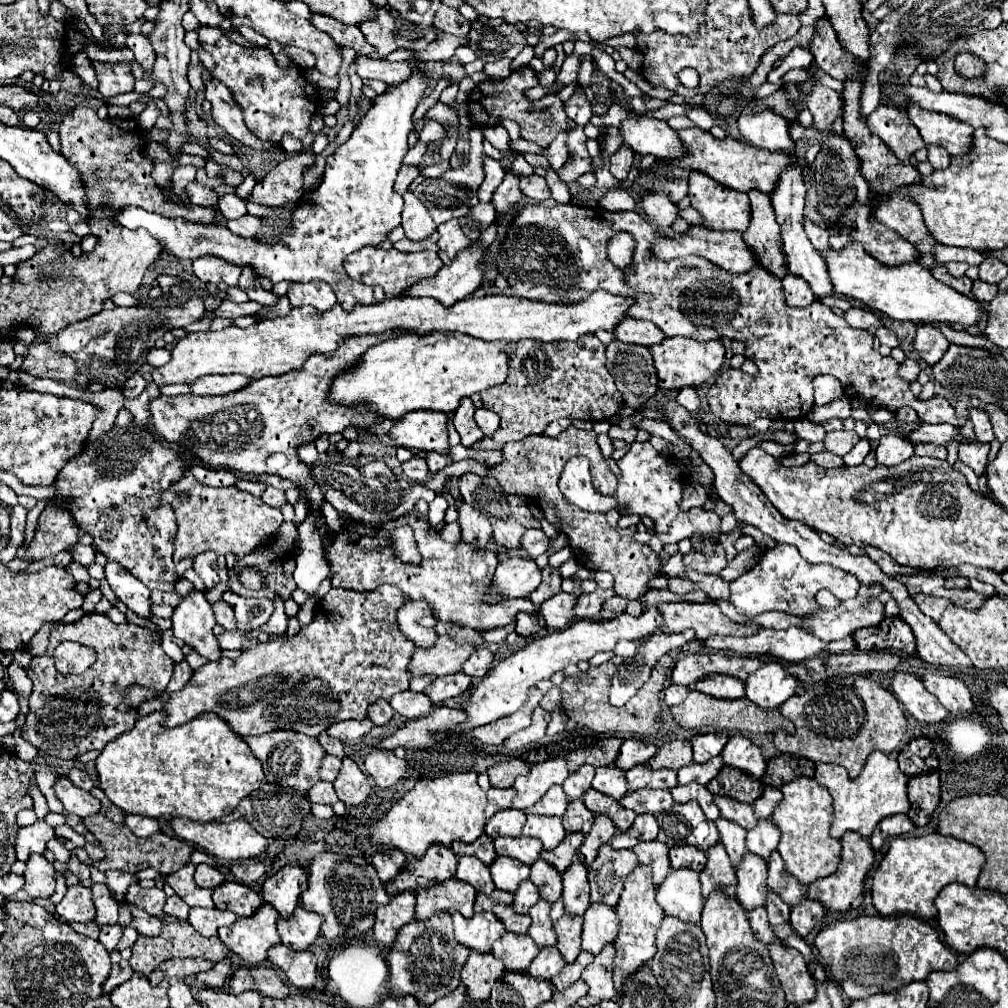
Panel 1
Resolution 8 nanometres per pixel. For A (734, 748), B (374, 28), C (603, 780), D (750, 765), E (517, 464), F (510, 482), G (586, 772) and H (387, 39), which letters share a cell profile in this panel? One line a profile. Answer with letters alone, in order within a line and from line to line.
A D
B H
C
E F
G

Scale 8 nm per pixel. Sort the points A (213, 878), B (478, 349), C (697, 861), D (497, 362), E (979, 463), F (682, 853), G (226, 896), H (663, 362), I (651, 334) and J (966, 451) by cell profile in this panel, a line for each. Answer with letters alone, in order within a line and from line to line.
A
B D
C F
E J
G
H
I

